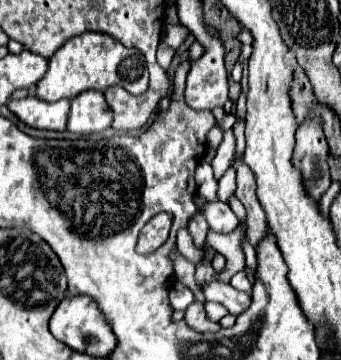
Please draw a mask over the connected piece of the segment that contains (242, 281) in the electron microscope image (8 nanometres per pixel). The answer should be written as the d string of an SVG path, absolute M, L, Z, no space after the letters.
M240 271L236 273L230 280L230 284L239 291L245 290L245 292L251 292L251 284L249 284L249 280L247 280L247 274L245 272Z

